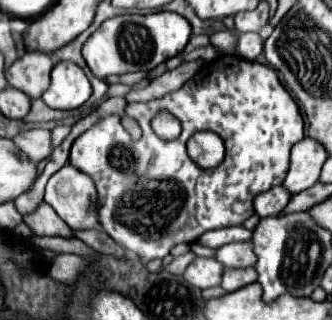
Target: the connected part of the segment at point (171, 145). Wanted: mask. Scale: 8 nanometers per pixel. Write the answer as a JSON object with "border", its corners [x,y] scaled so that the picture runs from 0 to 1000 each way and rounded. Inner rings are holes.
{"border":[[[690,169],[690,200],[672,181],[630,194],[630,206],[587,231],[569,256],[557,256],[545,281],[527,281],[473,313],[383,325],[377,356],[419,388],[431,413],[419,438],[395,431],[395,419],[370,400],[358,363],[316,363],[220,444],[208,506],[280,556],[298,600],[298,700],[310,706],[310,719],[358,769],[431,813],[497,806],[533,756],[587,756],[623,719],[732,700],[750,675],[768,669],[768,613],[792,594],[852,575],[852,556],[870,531],[877,456],[919,425],[907,344],[858,281],[858,269],[840,256],[834,225],[816,206],[750,194],[708,169]],[[479,344],[503,344],[527,369],[539,369],[551,394],[539,431],[503,444],[461,413],[455,375],[467,369],[467,356],[479,356]],[[605,406],[636,406],[678,444],[678,500],[630,531],[599,525],[569,494],[557,463],[563,438]]]}

